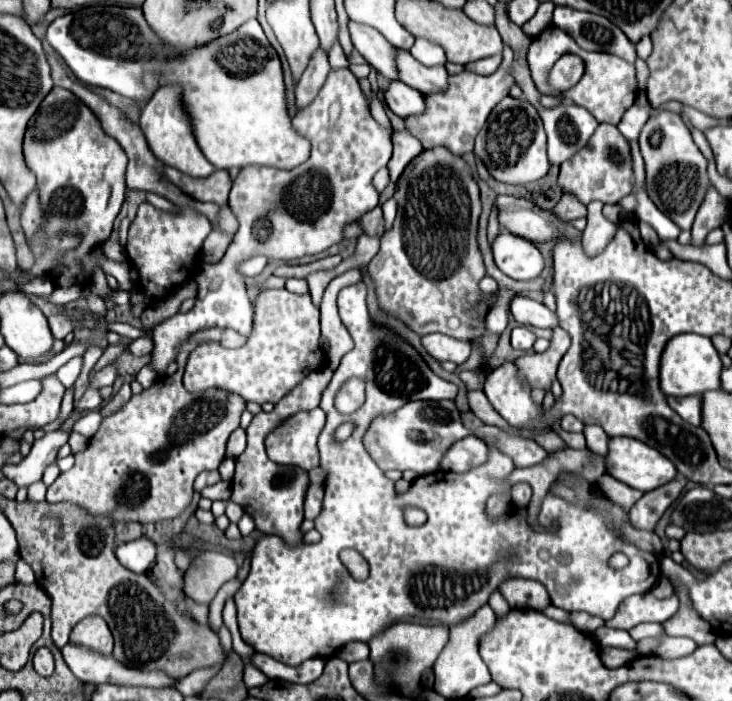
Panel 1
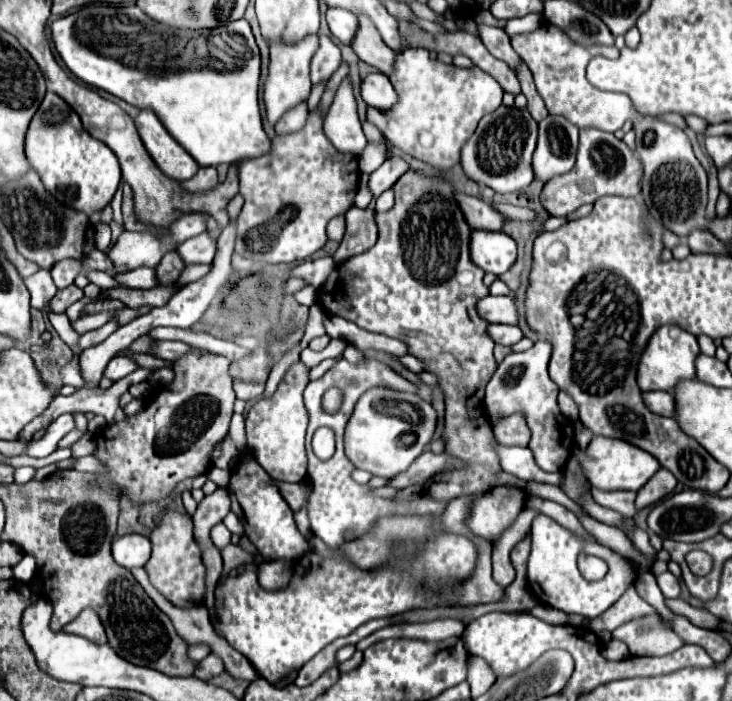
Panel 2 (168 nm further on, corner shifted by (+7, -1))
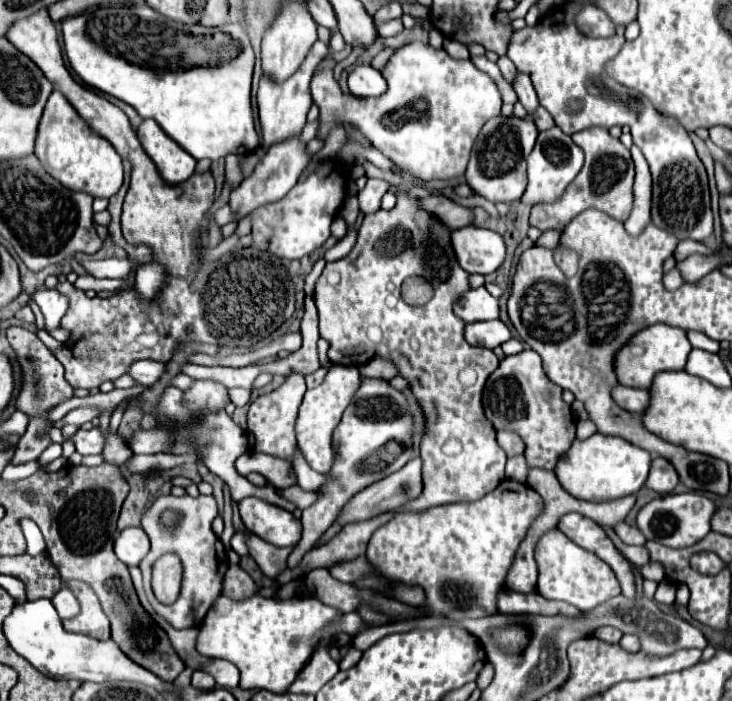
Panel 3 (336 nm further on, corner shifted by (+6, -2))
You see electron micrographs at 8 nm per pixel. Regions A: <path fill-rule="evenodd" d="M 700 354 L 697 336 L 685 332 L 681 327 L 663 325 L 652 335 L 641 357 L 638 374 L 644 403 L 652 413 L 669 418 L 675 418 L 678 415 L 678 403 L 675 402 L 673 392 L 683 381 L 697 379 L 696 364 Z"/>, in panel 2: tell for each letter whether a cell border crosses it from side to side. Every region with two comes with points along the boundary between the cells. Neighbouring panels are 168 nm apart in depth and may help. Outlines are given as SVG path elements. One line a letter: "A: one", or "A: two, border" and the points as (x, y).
A: two, border (643, 392), (651, 390), (672, 392)

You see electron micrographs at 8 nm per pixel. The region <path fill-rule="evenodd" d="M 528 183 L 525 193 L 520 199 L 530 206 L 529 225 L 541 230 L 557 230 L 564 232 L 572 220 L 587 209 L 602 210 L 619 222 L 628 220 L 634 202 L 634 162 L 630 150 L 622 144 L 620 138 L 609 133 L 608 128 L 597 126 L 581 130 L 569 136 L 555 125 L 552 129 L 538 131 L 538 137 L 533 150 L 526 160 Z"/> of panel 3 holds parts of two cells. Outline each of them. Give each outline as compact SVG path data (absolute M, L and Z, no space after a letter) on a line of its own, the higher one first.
M556 125L552 129L538 131L536 144L526 160L528 183L520 201L530 207L560 201L561 195L580 174L583 165L583 149L573 142L572 136L565 134Z
M597 126L581 130L572 134L572 140L583 149L584 165L580 174L574 178L565 189L558 202L541 203L531 207L529 225L541 230L557 230L564 232L572 220L587 209L602 210L619 222L628 220L634 202L634 162L630 150L622 144L620 138L615 138L609 133L608 128Z

